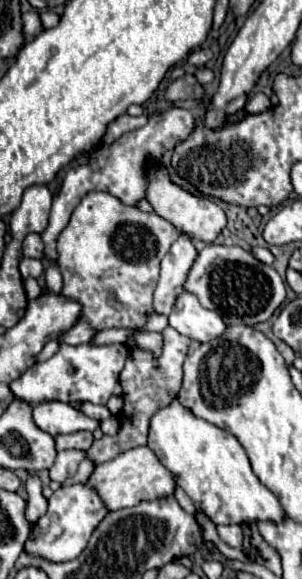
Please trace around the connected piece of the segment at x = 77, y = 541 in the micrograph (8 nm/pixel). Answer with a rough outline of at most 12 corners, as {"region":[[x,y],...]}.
{"region":[[57,489],[25,551],[51,563],[85,549],[107,515],[95,489]]}

